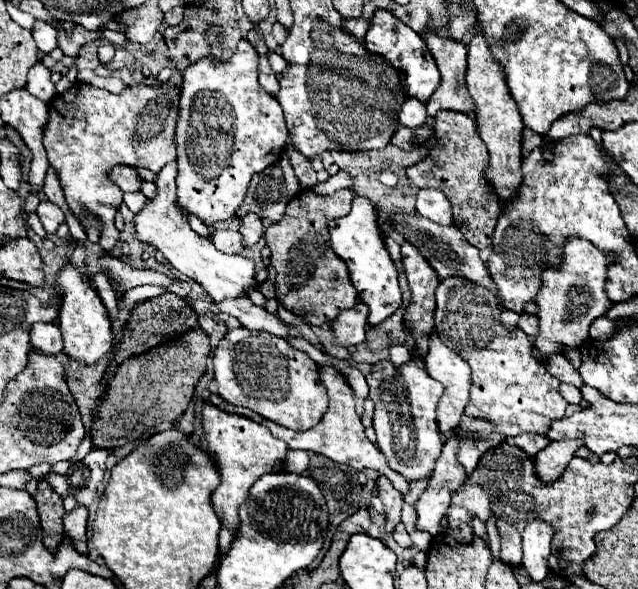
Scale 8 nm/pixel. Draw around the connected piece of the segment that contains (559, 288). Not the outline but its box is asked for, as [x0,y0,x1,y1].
[534,237,618,359]

